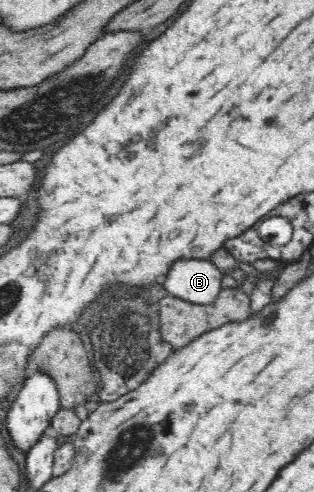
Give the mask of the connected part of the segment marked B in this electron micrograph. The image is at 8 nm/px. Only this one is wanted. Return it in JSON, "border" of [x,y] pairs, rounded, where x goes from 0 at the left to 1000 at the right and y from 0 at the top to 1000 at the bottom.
{"border":[[[570,528],[525,569],[525,587],[586,614],[666,622],[688,614],[704,593],[713,559],[675,530]]]}

